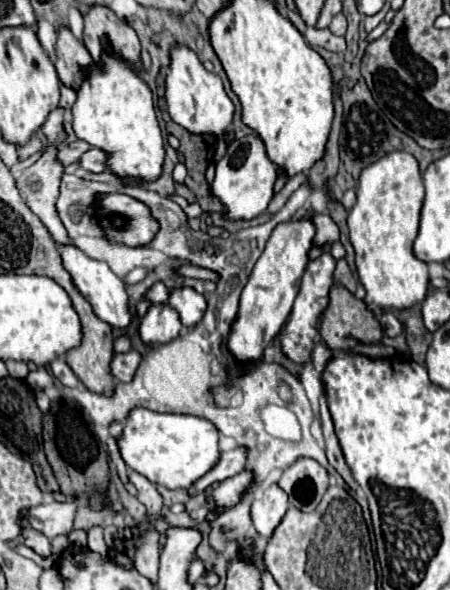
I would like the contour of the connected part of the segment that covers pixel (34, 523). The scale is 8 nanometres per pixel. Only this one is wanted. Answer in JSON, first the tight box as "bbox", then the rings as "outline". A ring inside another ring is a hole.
{"bbox":[30,498,80,540],"outline":[[[68,498],[66,502],[46,502],[40,506],[30,508],[30,526],[40,530],[44,536],[48,536],[50,540],[54,536],[70,536],[70,532],[74,530],[74,516],[76,516],[76,508],[80,504],[80,498]]]}

